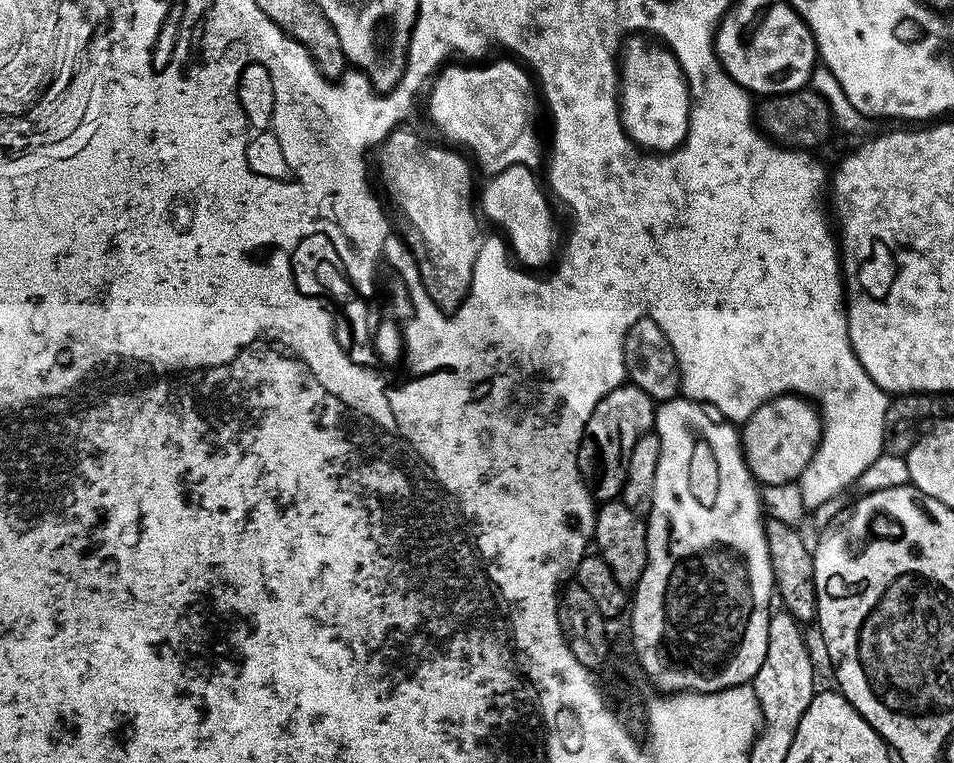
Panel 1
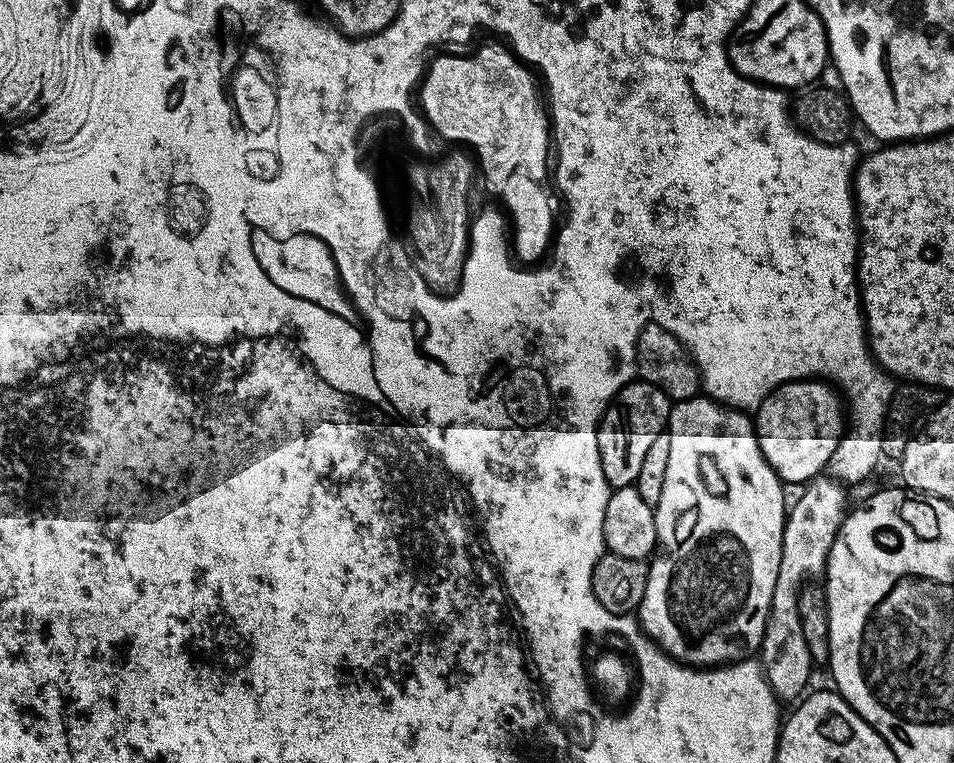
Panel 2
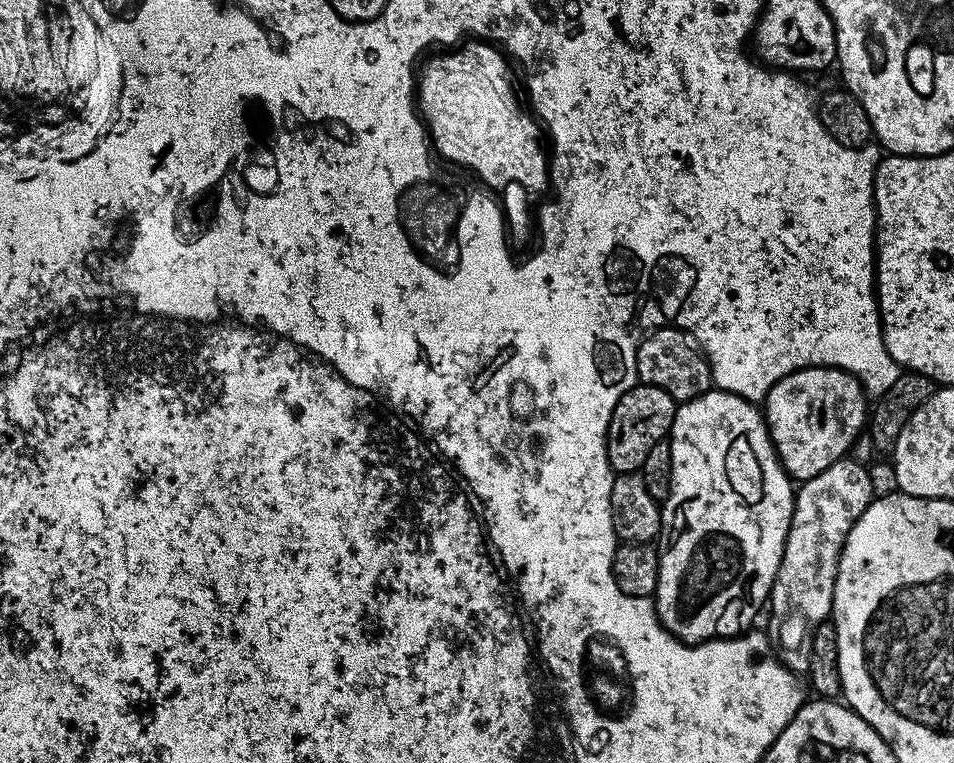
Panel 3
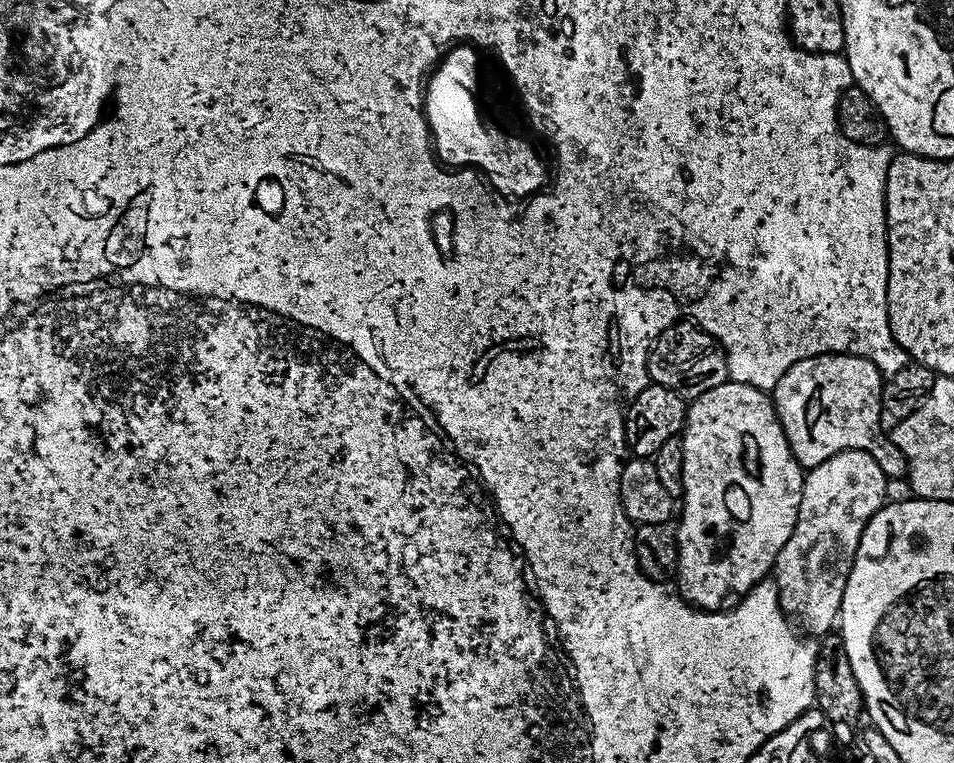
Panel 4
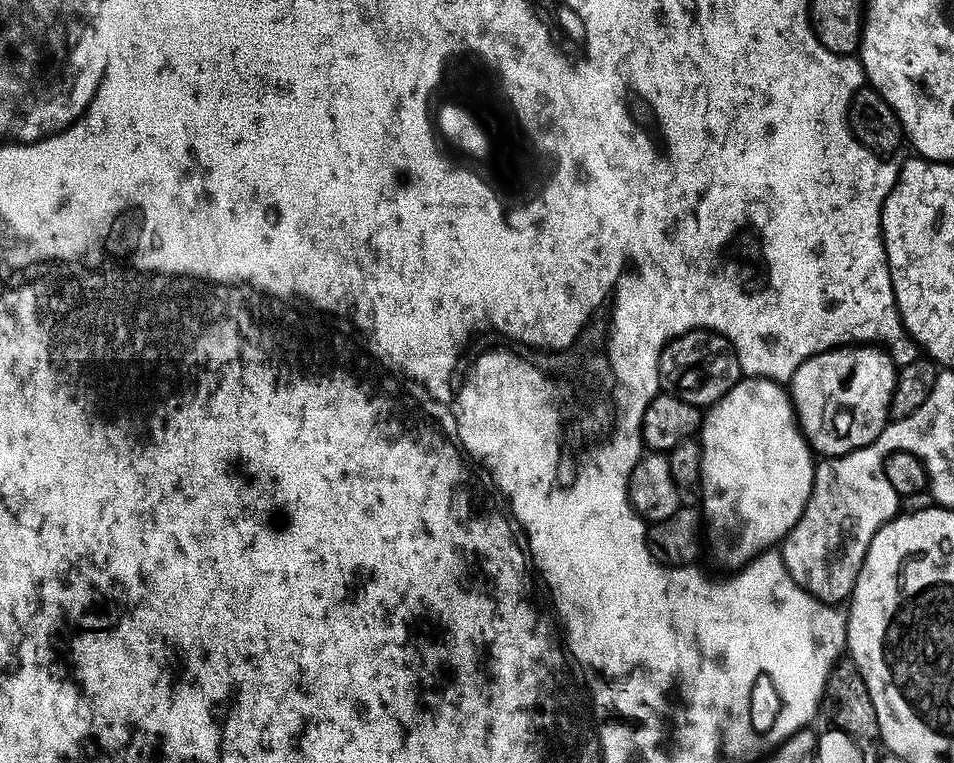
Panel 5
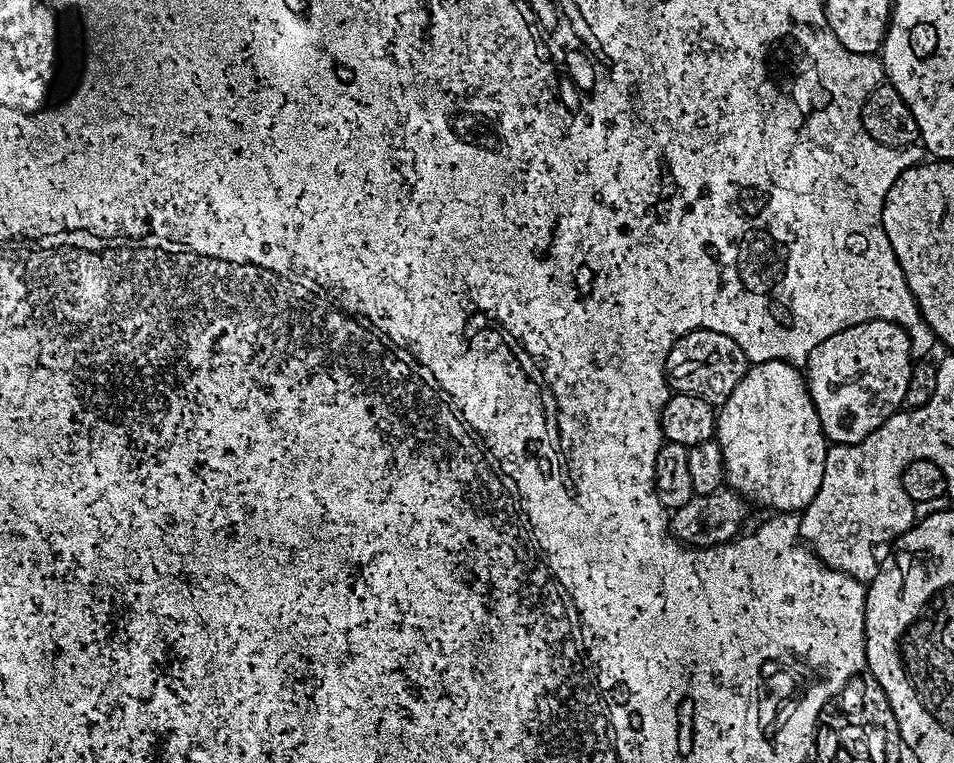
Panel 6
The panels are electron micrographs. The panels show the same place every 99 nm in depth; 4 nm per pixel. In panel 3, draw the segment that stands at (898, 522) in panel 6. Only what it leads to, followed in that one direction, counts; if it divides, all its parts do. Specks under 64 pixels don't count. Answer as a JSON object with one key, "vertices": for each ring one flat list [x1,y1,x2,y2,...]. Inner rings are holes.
{"vertices":[[845,458,826,466,822,474,803,481,795,489,790,530,766,608,769,615,766,635,776,659,791,672,807,673,812,629,825,623,832,615,840,551,854,522,858,522,866,506,874,499,872,480,864,468,867,467,861,461]]}

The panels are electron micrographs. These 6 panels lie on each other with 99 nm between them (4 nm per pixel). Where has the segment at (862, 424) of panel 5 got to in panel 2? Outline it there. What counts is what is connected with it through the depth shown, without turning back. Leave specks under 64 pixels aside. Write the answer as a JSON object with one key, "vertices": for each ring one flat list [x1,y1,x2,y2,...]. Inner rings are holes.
{"vertices":[[819,378,780,384,754,412,756,441,769,466,785,485,803,486,827,469,846,431,846,408,831,383]]}

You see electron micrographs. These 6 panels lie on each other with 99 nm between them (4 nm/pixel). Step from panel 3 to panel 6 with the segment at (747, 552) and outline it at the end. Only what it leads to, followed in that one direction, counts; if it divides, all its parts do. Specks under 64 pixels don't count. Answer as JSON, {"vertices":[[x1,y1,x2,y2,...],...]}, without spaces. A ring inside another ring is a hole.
{"vertices":[[771,360,761,364,752,364,747,374,742,378,742,382,738,382,738,386,734,386,734,390,724,399,723,404,719,405,714,439,718,441,722,450,724,479,727,487,731,488,739,496,743,496,745,500,753,505,761,504,764,508,772,508,768,510,776,514,796,514,808,507,808,503,814,498,814,494,818,494,818,486,822,486,822,474,826,470,826,454,828,453,830,442,824,437,824,431,816,413,812,395,808,392,808,382,805,373,797,365,787,364,784,360]]}

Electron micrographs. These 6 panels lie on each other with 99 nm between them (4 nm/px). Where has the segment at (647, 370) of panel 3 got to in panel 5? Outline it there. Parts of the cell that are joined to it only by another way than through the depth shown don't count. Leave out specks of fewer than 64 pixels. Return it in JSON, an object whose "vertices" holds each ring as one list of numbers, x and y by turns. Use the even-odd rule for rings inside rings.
{"vertices":[[712,331,682,332,669,340,658,362,660,387,665,393,697,406,711,406,721,400,742,378,738,354,725,336]]}

